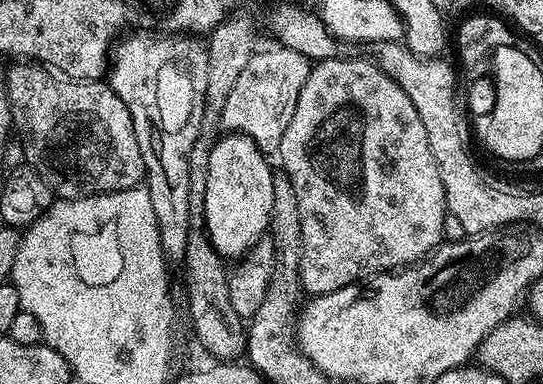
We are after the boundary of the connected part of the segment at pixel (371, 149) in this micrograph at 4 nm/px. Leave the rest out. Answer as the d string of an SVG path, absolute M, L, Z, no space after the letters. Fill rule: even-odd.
M370 59L364 60L321 60L312 67L305 86L301 86L301 94L297 98L297 106L293 110L293 122L289 122L289 130L281 137L278 159L283 159L282 171L293 182L293 190L297 190L297 206L301 210L301 226L303 227L303 254L299 257L299 278L304 293L311 296L324 296L333 290L341 290L350 284L366 281L372 276L384 272L406 268L420 260L430 257L443 240L443 223L449 215L445 202L445 186L441 182L441 170L437 170L437 162L433 158L433 150L429 150L429 134L425 134L425 122L421 122L421 114L409 102L409 94L393 82Z

